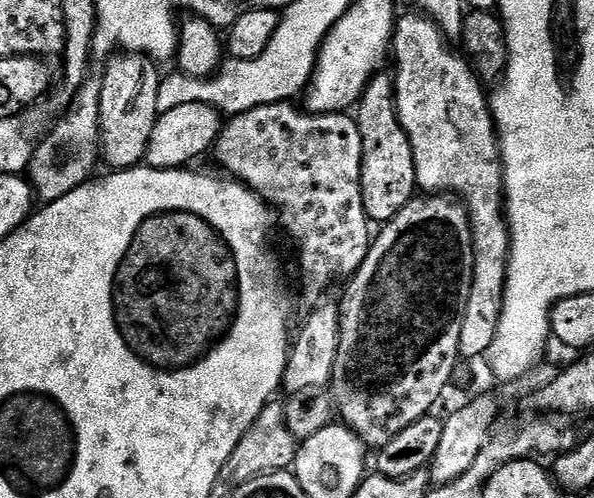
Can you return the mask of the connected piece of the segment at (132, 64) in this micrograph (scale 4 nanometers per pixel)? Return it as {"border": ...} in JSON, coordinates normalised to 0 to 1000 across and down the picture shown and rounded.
{"border":[[[229,106],[189,110],[172,147],[167,207],[168,303],[190,341],[232,335],[244,319],[258,253],[266,241],[264,181],[273,161],[266,127]]]}

